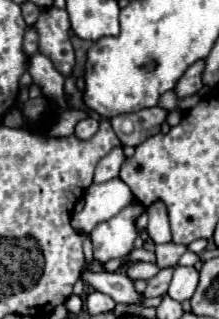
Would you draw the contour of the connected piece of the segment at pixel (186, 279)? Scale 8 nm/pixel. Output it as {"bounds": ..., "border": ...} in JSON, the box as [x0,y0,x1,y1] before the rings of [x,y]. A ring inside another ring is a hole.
{"bounds":[169,266,199,302],"border":[[[175,266],[173,270],[173,278],[169,284],[169,296],[177,302],[189,300],[197,288],[199,282],[199,274],[195,268],[185,268],[185,266]]]}

